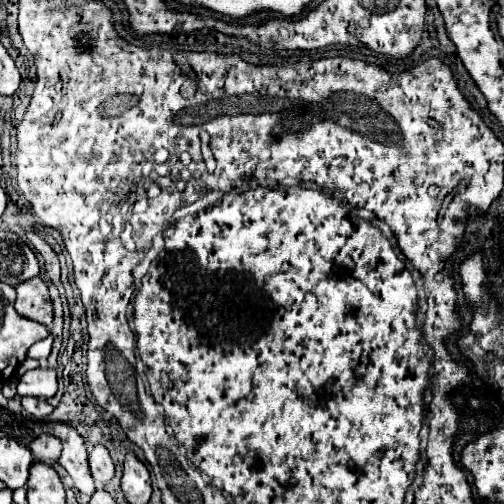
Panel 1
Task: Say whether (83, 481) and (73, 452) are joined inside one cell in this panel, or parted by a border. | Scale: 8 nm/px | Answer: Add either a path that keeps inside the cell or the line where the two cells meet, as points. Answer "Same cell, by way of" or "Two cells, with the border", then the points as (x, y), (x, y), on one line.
Same cell, by way of (78, 467)

